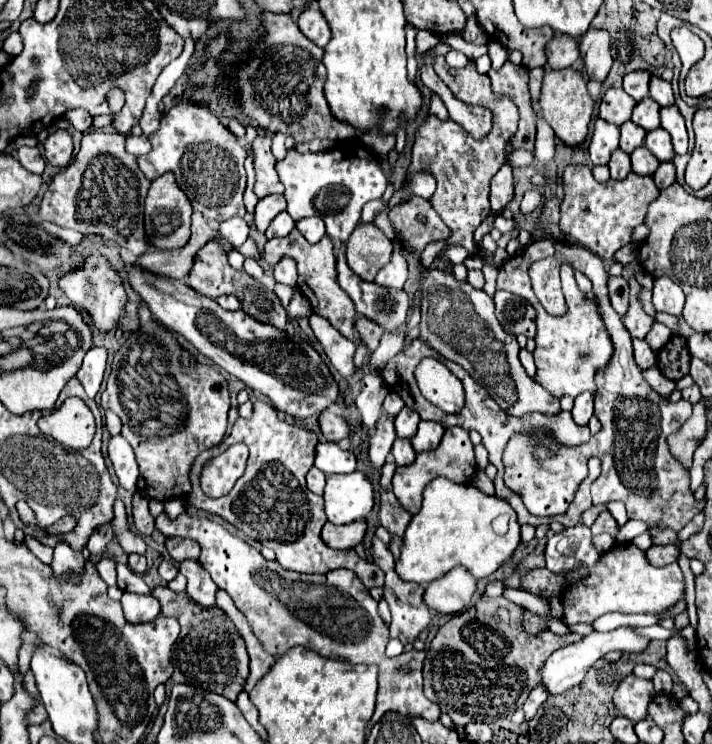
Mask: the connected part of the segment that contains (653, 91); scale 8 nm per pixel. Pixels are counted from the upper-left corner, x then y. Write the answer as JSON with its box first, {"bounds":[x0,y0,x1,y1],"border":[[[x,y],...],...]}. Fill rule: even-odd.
{"bounds":[650,76,674,106],"border":[[[652,76],[650,80],[650,98],[654,98],[660,106],[672,106],[674,104],[674,92],[668,82],[664,82],[658,76]]]}

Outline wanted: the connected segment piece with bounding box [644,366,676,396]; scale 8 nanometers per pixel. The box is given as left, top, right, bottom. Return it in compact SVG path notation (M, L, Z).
M654 366L652 370L646 370L646 372L644 372L644 378L646 378L646 382L648 382L658 394L662 394L662 396L670 396L670 394L674 392L674 388L676 388L676 384L674 384L672 380L664 378L662 372L660 372L656 366Z

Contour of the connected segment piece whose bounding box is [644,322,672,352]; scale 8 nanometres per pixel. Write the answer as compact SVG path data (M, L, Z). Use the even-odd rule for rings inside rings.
M654 322L652 330L648 332L648 336L646 336L644 340L650 344L650 348L652 348L654 352L658 352L660 348L664 348L664 344L670 340L670 336L672 336L672 330L670 330L668 326Z

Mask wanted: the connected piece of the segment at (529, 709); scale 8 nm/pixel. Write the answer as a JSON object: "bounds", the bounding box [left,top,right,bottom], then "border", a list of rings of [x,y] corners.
{"bounds":[524,684,550,720],"border":[[[540,684],[540,686],[536,686],[532,692],[530,692],[530,696],[528,696],[528,700],[524,702],[524,712],[526,712],[526,720],[530,720],[534,714],[536,714],[536,710],[540,708],[540,704],[544,702],[544,700],[548,700],[548,696],[550,696],[550,692]]]}

